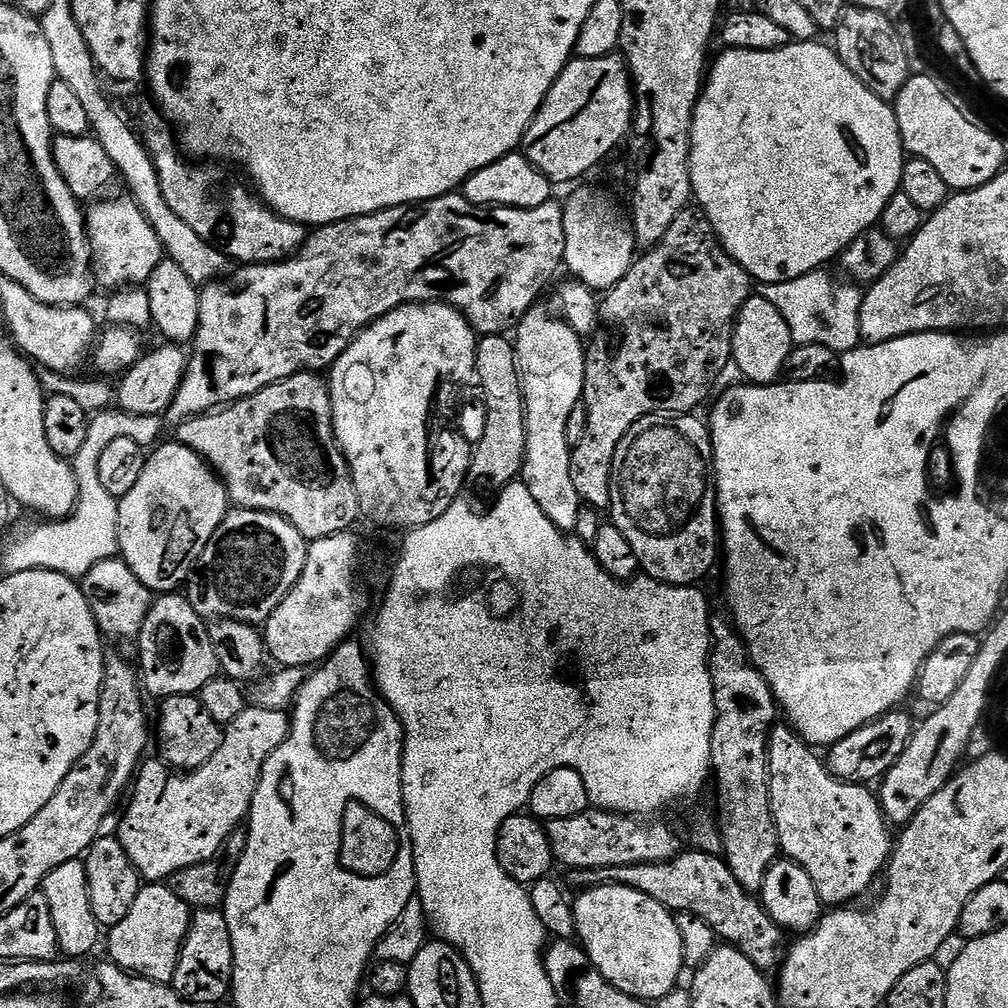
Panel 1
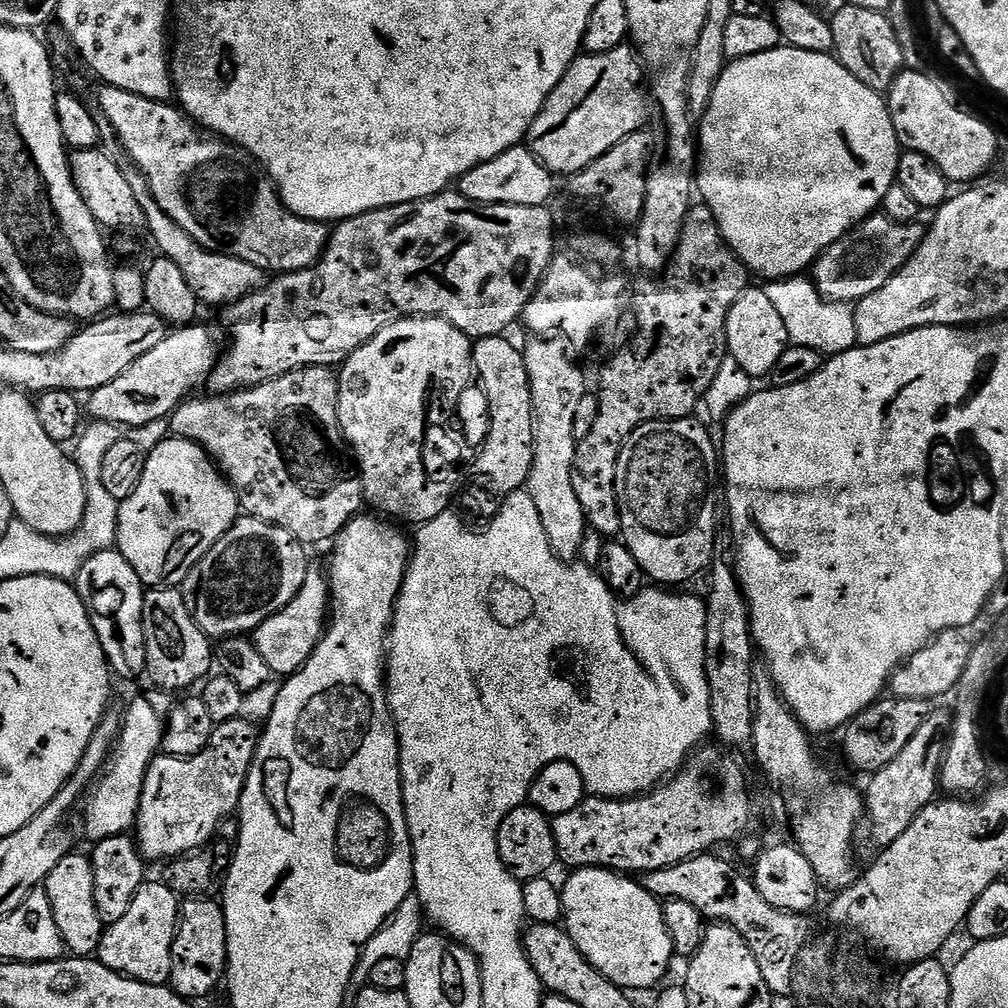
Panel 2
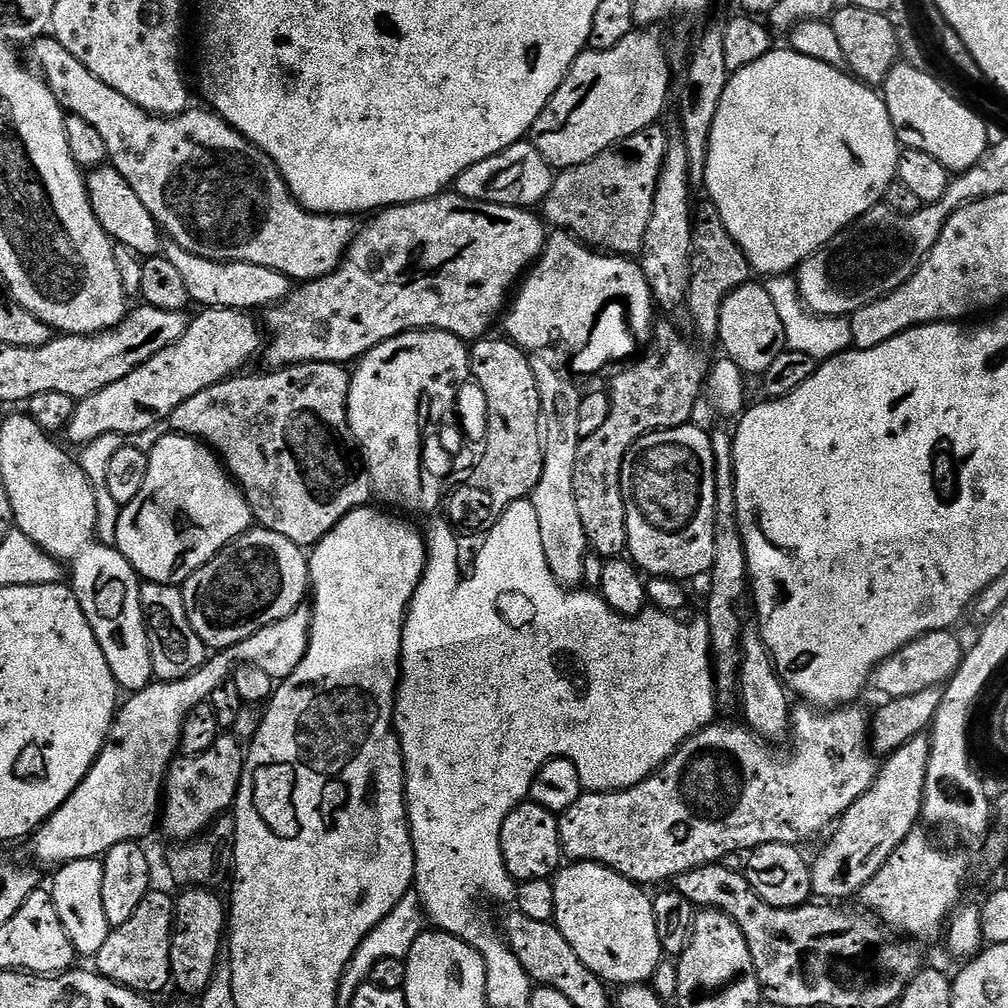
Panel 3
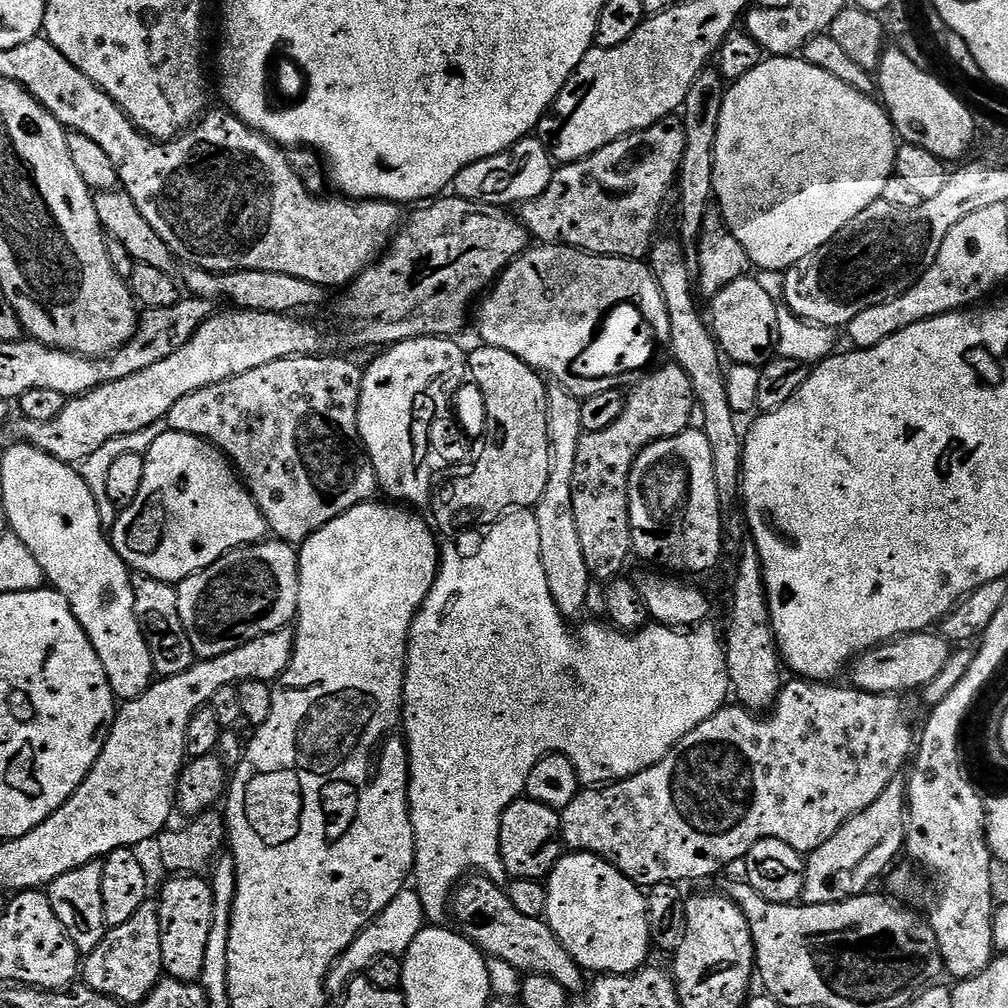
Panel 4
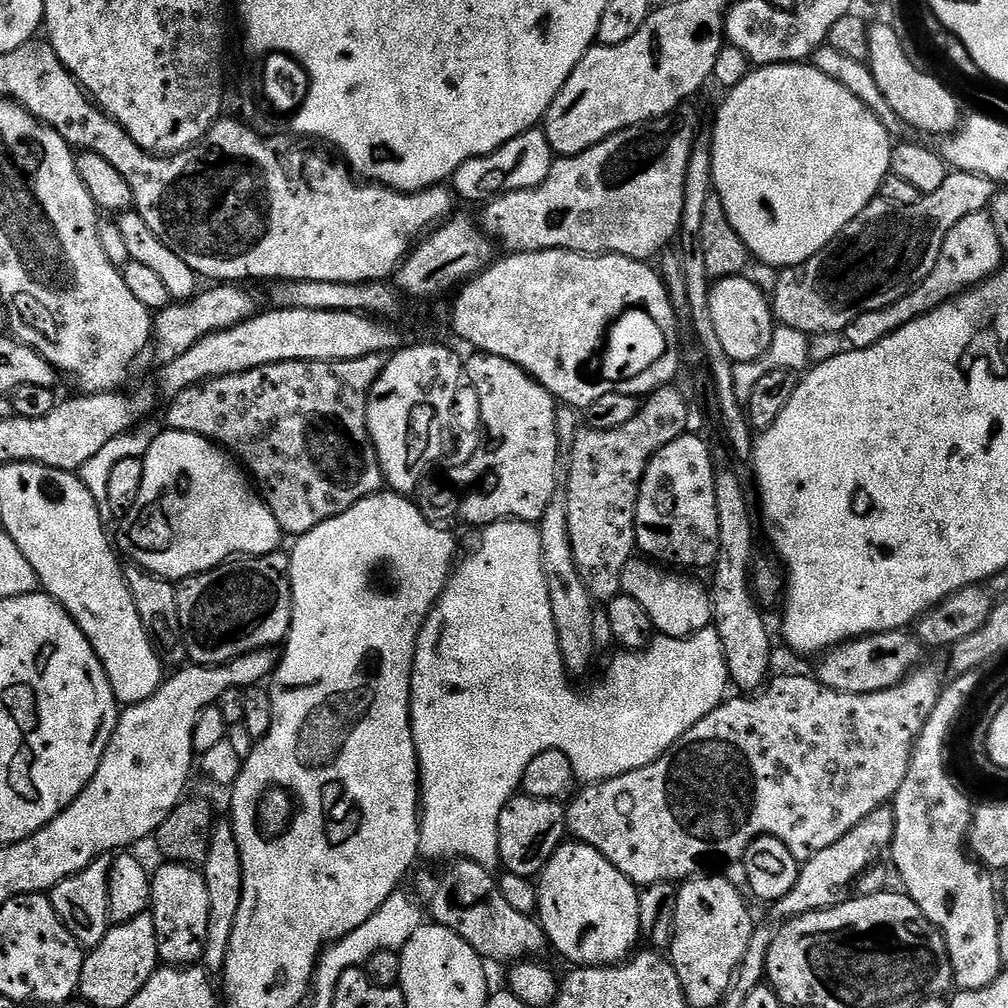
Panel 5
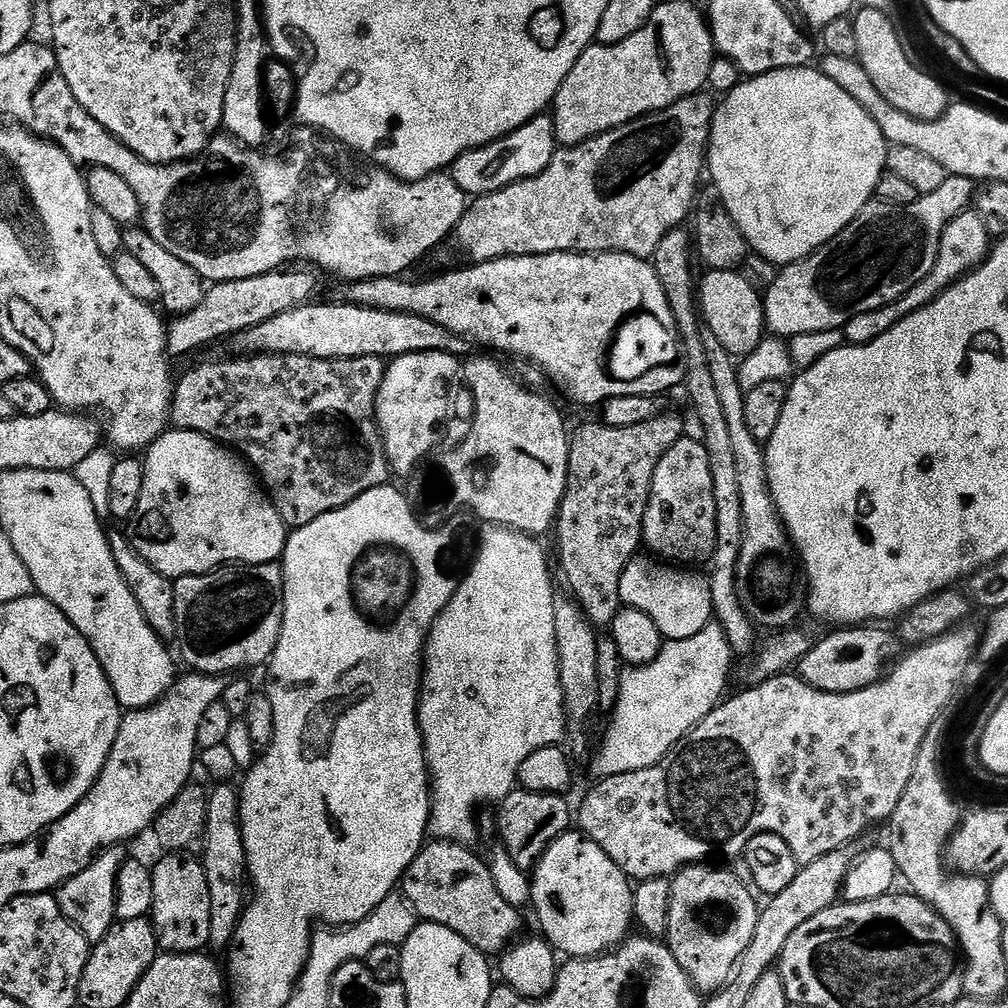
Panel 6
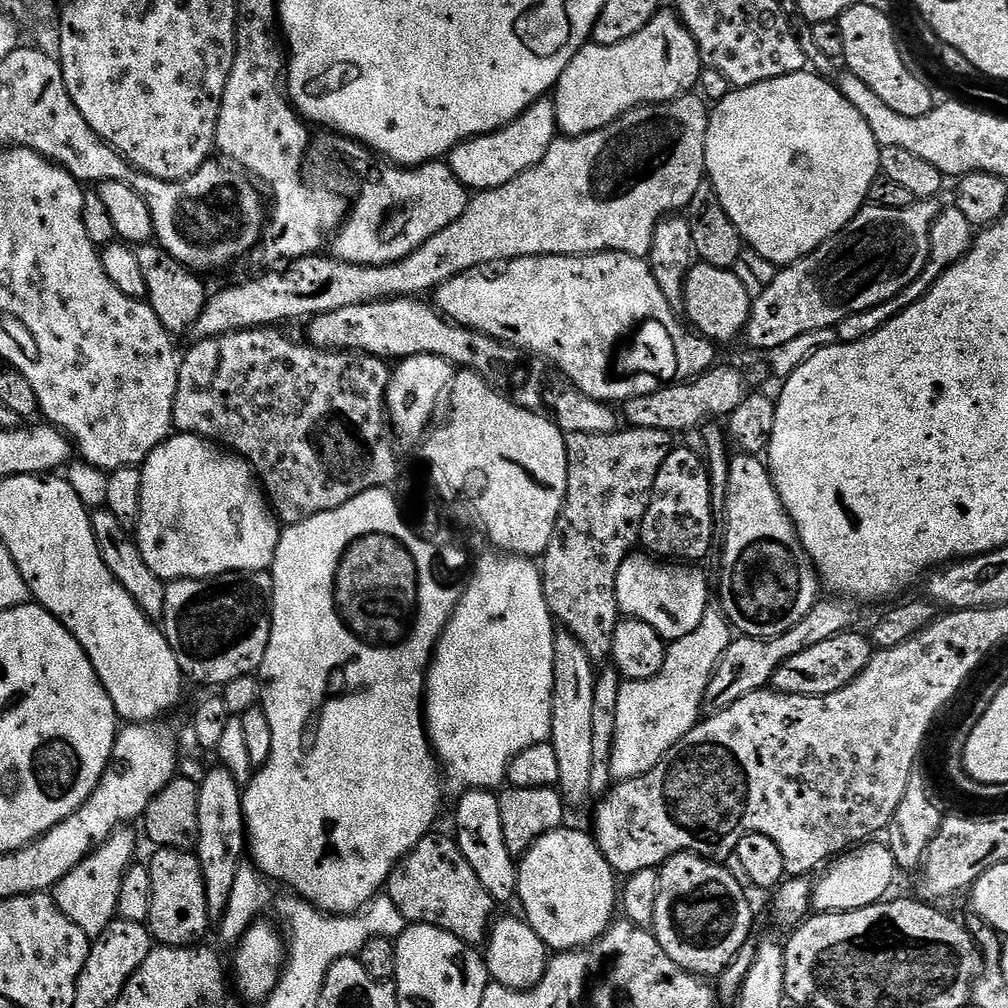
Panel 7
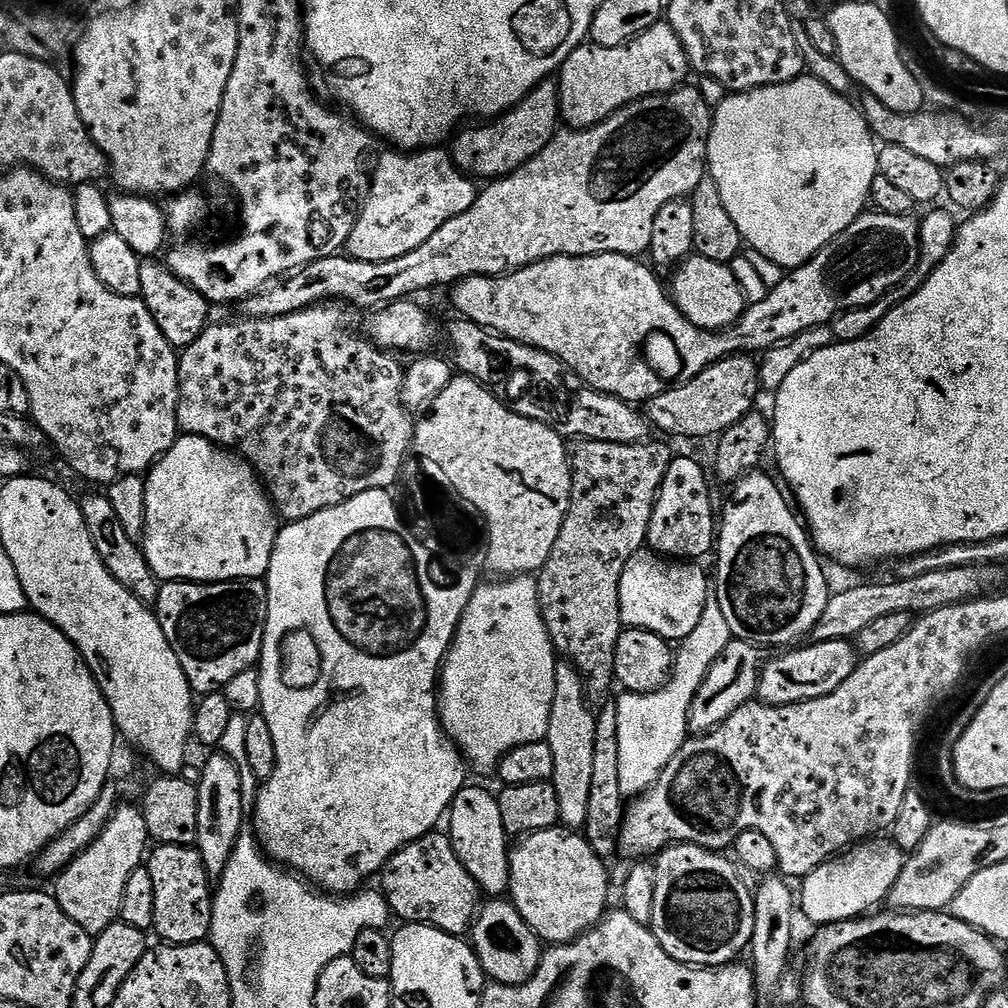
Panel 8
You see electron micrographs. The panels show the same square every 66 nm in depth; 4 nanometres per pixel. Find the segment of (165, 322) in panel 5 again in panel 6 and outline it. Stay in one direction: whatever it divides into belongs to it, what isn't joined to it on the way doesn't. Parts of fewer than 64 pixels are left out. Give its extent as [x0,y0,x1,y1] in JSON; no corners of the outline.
[164,266,321,357]

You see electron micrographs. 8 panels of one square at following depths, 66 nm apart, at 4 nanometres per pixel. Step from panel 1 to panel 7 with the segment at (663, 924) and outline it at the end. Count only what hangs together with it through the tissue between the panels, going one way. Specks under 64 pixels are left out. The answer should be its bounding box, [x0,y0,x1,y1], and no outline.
[516,826,618,953]

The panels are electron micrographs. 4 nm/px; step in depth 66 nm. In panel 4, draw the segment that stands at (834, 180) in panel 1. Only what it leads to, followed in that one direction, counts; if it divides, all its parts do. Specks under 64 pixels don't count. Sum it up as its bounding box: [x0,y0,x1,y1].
[714,55,898,273]

